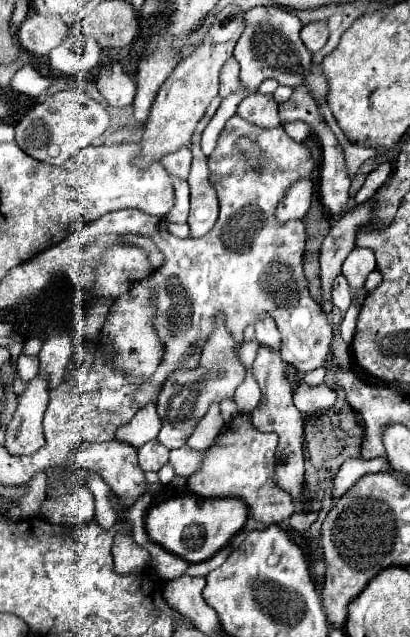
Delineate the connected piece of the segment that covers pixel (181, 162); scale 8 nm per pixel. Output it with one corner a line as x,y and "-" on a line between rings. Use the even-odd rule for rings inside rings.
180,147
178,151
164,155
160,159
160,163
166,167
166,171
170,171
172,175
176,175
184,181
188,179
188,173
190,173
190,161
192,161
192,153
188,147

